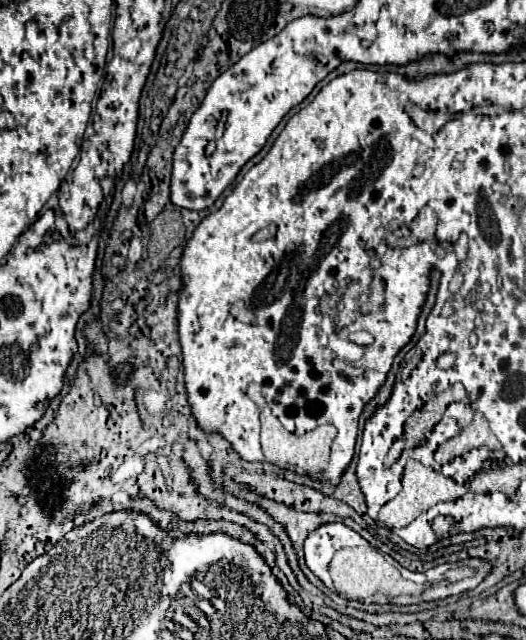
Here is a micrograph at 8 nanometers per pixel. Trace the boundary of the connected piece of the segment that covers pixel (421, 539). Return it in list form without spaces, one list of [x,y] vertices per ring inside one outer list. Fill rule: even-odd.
[[[425,511],[421,513],[419,517],[415,517],[409,525],[401,527],[401,529],[395,529],[395,533],[407,541],[409,545],[415,545],[415,547],[427,547],[433,543],[433,527],[431,527],[431,521],[433,521],[435,513],[433,511]]]

